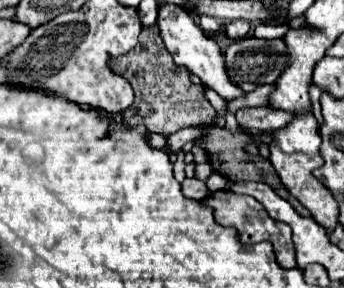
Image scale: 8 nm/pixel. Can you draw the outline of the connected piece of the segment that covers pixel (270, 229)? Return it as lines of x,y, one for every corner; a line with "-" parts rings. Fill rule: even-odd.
228,189
224,191
216,191
216,193
210,193
204,201
204,205
208,205
216,217
216,223
218,225
224,225
224,227
236,227
238,231
238,237
240,237
240,243
248,245
248,243
258,243
258,241
270,241
274,245
274,253
276,253
276,261
280,267
284,269
290,269
290,267
296,267
296,259
294,259
294,245
292,245
292,231
286,223
280,223
280,221
274,221
270,219
270,215
266,213
264,205
258,203
254,197
248,197
248,195
236,195

